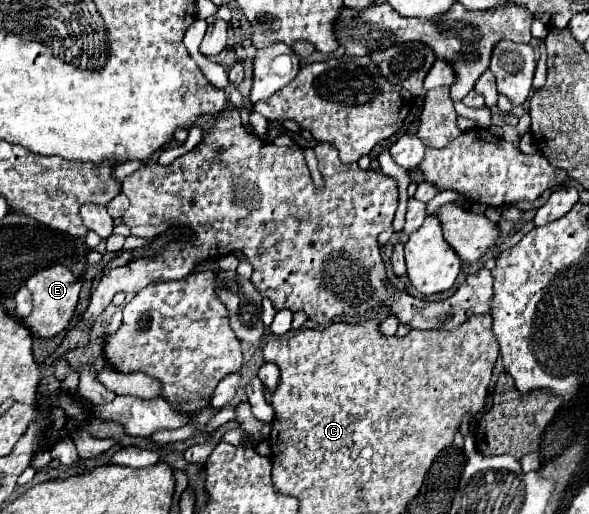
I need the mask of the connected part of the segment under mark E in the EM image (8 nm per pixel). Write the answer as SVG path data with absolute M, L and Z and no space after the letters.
M52 266L52 268L44 268L44 270L36 272L34 276L30 276L26 286L32 292L32 302L34 302L30 316L22 320L26 324L26 328L30 328L40 338L54 338L62 330L66 330L74 316L76 304L78 304L82 280L78 276L74 276L66 266Z

